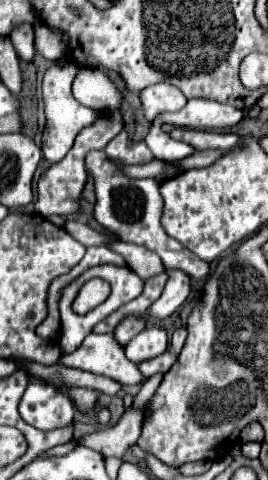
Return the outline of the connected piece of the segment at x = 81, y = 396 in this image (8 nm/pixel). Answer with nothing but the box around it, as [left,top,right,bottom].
[72,388,98,412]

